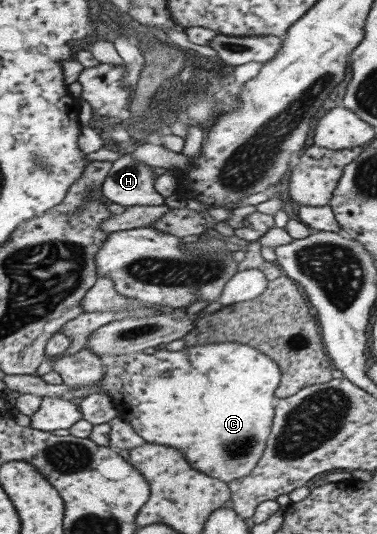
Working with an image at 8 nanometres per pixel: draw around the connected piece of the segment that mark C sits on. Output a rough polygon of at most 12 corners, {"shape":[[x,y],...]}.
{"shape":[[226,341],[103,354],[98,392],[222,482],[259,461],[281,372]]}

